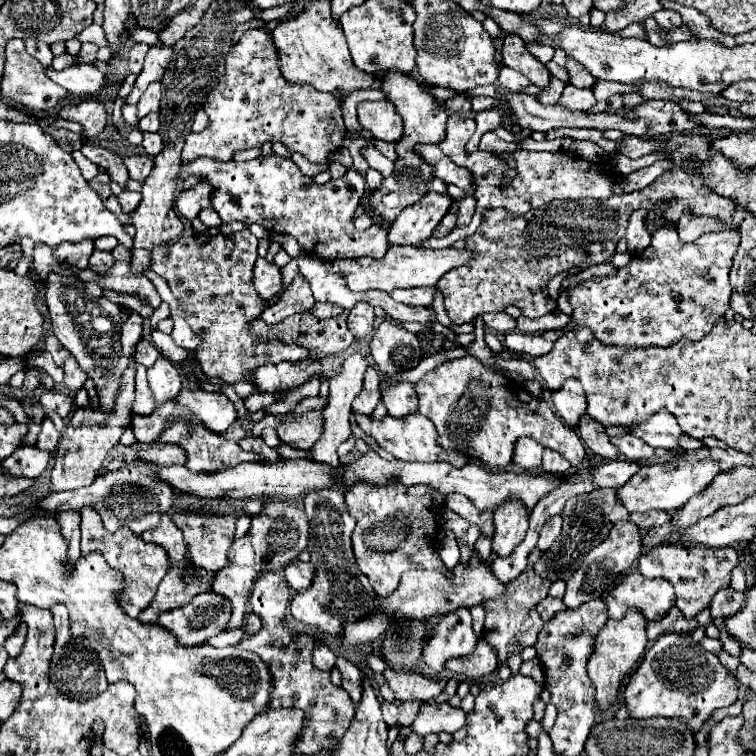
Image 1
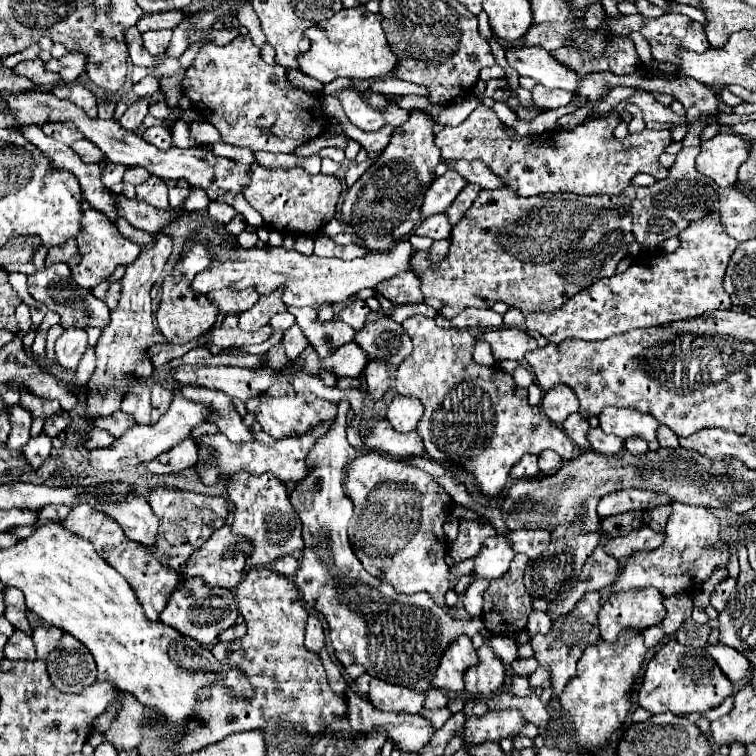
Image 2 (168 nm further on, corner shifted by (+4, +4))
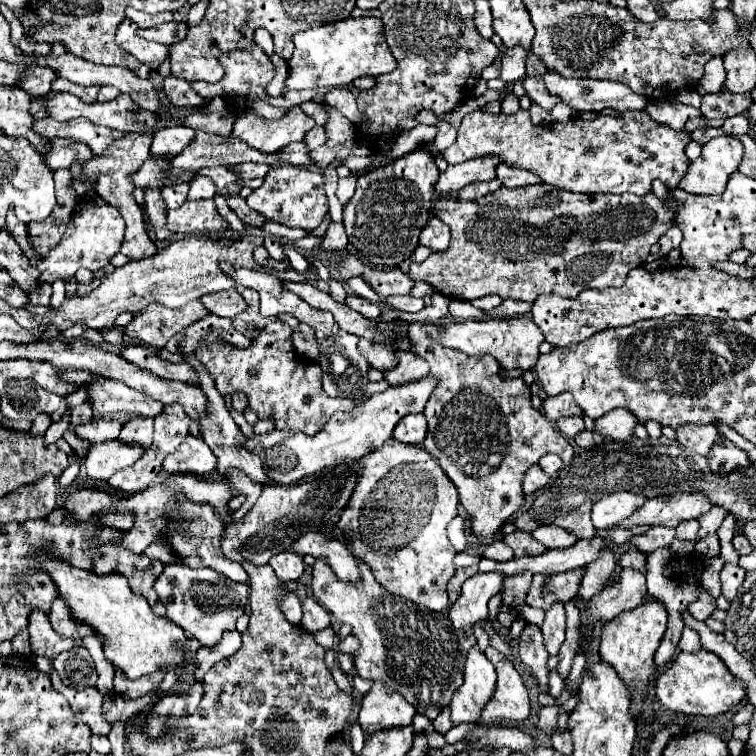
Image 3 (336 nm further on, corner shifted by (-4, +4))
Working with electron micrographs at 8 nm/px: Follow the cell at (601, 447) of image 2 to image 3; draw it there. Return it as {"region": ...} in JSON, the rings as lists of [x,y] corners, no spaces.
{"region":[[[584,430],[584,432],[580,432],[574,440],[576,440],[576,444],[582,446],[582,448],[592,448],[592,446],[596,446],[596,444],[602,444],[606,438],[604,438],[602,434],[598,434],[598,432],[588,432],[588,430]]]}

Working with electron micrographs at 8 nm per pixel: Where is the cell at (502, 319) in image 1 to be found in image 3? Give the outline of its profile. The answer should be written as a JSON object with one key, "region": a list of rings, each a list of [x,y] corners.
{"region":[[[452,300],[450,302],[450,314],[454,316],[456,322],[464,322],[468,318],[486,318],[488,314],[480,308],[474,308],[470,302],[464,300]]]}

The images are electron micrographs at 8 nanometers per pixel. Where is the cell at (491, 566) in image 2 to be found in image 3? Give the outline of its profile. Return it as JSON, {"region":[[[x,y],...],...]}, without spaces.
{"region":[[[480,572],[470,576],[462,584],[462,594],[448,612],[448,618],[456,628],[476,624],[488,616],[488,600],[504,586],[504,574]]]}

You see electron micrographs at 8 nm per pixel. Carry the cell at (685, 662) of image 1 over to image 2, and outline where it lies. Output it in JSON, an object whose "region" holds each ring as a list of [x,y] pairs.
{"region":[[[670,640],[648,662],[644,680],[638,688],[638,702],[650,714],[672,712],[682,716],[716,708],[724,702],[724,698],[732,696],[732,692],[732,682],[722,674],[720,666],[706,654],[704,648],[682,646],[676,640]]]}

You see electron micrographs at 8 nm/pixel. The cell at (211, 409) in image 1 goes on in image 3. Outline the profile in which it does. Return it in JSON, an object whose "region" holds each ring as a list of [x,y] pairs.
{"region":[[[110,440],[110,442],[96,444],[88,450],[86,460],[84,460],[84,468],[86,468],[88,478],[98,480],[98,482],[106,482],[114,472],[134,464],[144,454],[146,454],[146,450],[136,442],[124,444],[118,440]]]}

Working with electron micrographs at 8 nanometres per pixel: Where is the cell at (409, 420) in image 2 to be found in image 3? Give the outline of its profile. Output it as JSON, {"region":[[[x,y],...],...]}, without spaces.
{"region":[[[406,414],[394,430],[394,438],[404,444],[422,444],[426,436],[426,418],[424,414]]]}

